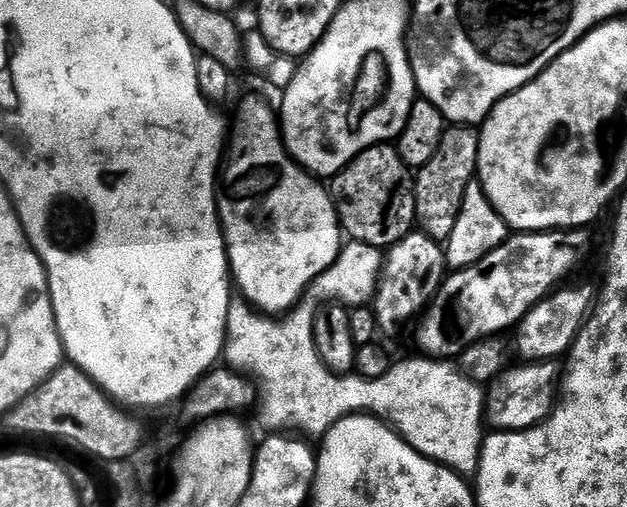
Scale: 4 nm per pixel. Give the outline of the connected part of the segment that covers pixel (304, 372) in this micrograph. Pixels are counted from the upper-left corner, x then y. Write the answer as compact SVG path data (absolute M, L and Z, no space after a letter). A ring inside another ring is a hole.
M234 300L230 304L230 308L228 309L228 335L224 338L224 353L222 358L232 369L251 376L258 383L258 411L260 410L260 422L265 426L265 431L299 432L304 436L309 436L308 434L323 436L327 434L328 429L340 418L347 418L350 414L371 414L376 410L372 417L388 423L388 425L403 438L406 444L410 444L410 448L414 448L422 456L426 456L435 462L440 462L443 466L449 466L451 470L455 470L456 473L461 476L475 475L476 468L480 464L480 447L482 445L480 425L483 427L486 422L484 417L484 395L486 390L481 383L474 381L473 378L466 377L459 369L455 374L420 374L420 386L380 386L380 382L377 382L375 378L363 378L360 382L352 382L352 379L354 379L356 375L355 373L329 370L328 367L324 365L324 361L318 356L316 345L312 340L313 317L313 311L311 309L308 311L307 308L304 307L304 304L297 305L283 316L265 316L257 312L249 303L243 300Z

